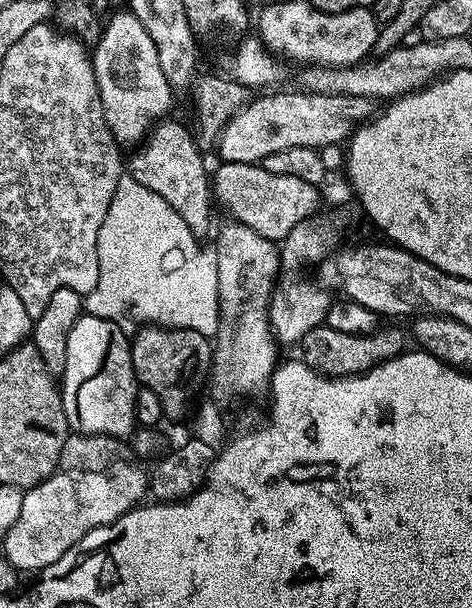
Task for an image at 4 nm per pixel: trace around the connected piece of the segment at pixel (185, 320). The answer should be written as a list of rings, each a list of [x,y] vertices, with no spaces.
[[[123,176],[112,196],[112,204],[108,204],[108,216],[104,216],[104,224],[100,228],[100,280],[96,280],[96,288],[85,295],[85,313],[107,318],[121,327],[125,327],[126,322],[142,322],[138,324],[186,327],[207,336],[217,335],[220,325],[218,264],[211,255],[209,258],[202,251],[198,242],[201,242],[199,235],[194,234],[165,196],[137,183],[131,176]]]

